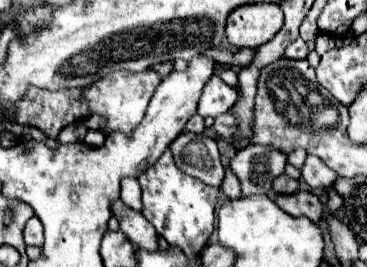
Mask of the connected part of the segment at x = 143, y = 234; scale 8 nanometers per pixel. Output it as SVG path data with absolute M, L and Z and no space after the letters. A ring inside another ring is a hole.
M116 199L112 201L112 213L120 221L120 231L132 241L134 247L142 247L148 251L158 249L156 229L140 211L134 211L128 205L124 205L122 199Z

